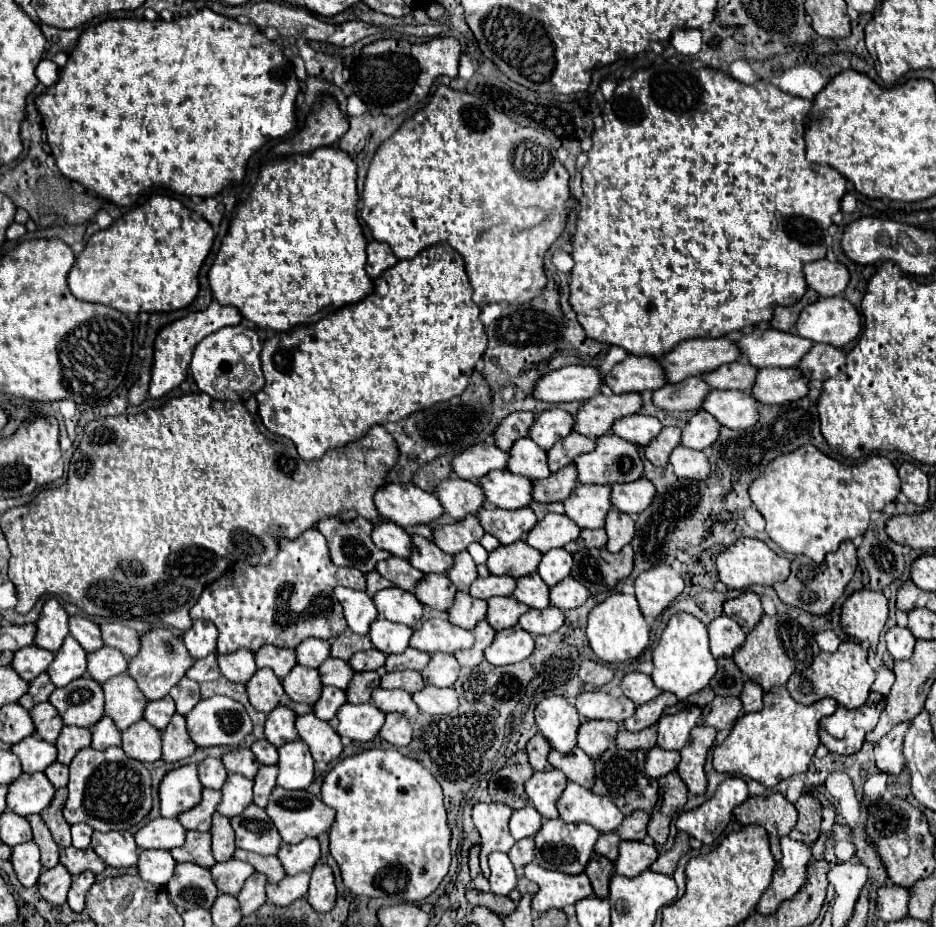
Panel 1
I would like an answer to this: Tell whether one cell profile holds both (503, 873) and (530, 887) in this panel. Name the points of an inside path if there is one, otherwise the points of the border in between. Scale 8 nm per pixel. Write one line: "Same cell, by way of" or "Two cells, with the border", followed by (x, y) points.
Two cells, with the border (508, 896), (508, 894), (512, 890), (514, 890), (514, 888), (517, 888), (519, 874)

